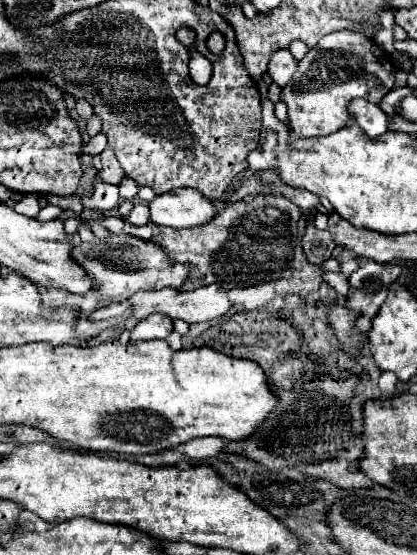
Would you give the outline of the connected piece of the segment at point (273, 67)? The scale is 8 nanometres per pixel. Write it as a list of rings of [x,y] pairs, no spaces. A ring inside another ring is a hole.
[[[288,49],[276,51],[268,63],[268,75],[272,77],[274,83],[278,83],[280,87],[286,87],[286,83],[292,79],[292,75],[298,69],[298,61],[292,57],[292,53]]]

